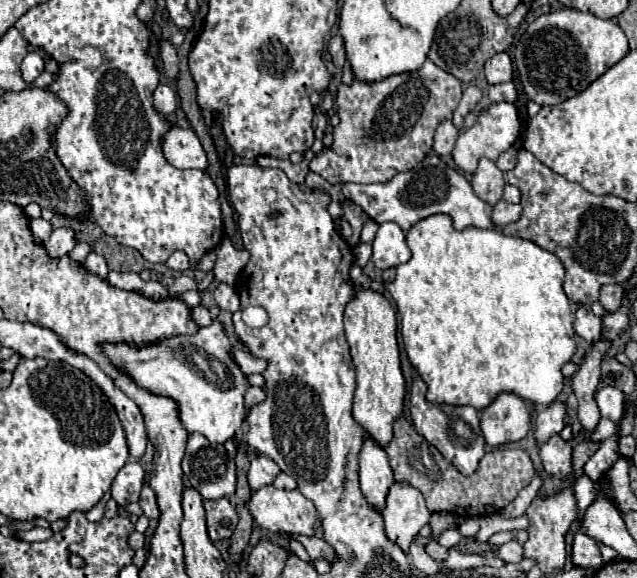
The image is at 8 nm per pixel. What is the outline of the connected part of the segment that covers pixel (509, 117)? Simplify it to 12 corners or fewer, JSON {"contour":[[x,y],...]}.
{"contour":[[511,102],[489,104],[459,134],[453,160],[473,172],[497,160],[521,130]]}

